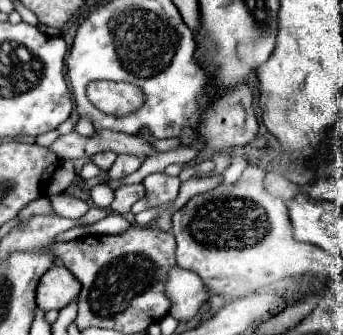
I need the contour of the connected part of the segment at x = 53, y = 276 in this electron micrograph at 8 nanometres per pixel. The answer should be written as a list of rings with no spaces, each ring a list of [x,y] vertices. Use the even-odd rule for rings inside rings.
[[[55,266],[39,280],[37,306],[41,310],[61,310],[77,298],[79,290],[79,280],[65,266]]]

